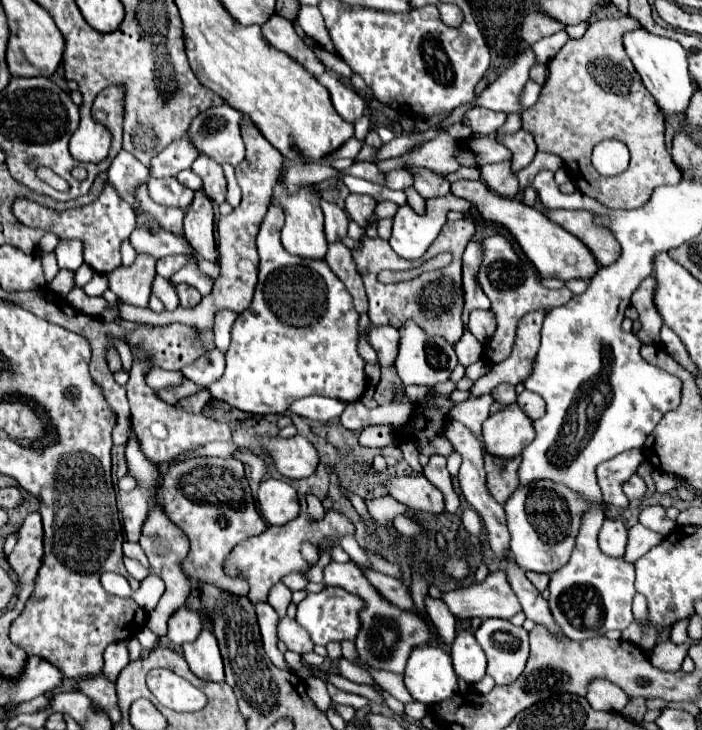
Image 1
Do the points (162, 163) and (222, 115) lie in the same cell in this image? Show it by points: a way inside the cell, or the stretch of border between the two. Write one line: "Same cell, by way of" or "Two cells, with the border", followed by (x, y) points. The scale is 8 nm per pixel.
Two cells, with the border (187, 134), (189, 137), (189, 142), (192, 142), (192, 145), (197, 149), (197, 154), (199, 154)

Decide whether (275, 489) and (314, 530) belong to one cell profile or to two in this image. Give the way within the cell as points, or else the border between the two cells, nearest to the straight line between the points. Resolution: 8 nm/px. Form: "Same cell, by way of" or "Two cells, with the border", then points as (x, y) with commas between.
Two cells, with the border (268, 525), (285, 525), (286, 523), (288, 523), (288, 521), (292, 521), (292, 519), (295, 519), (296, 517), (298, 517), (299, 514), (301, 514)

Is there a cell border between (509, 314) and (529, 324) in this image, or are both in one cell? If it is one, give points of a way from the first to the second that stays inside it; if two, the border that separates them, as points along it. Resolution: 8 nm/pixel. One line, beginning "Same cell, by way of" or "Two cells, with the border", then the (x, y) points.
Two cells, with the border (493, 364), (501, 363), (510, 356), (515, 341), (515, 332), (517, 329), (517, 324), (524, 315), (527, 315), (528, 313), (537, 310), (549, 310)

